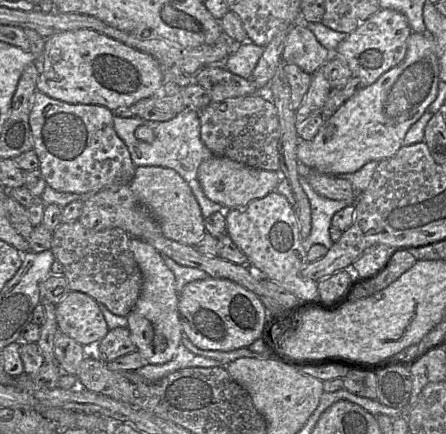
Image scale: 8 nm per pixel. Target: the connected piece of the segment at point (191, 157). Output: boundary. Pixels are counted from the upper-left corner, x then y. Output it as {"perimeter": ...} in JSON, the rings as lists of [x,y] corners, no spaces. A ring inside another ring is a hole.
{"perimeter":[[[185,109],[170,120],[148,121],[140,117],[114,116],[113,126],[116,134],[124,141],[130,152],[131,159],[138,166],[161,166],[174,169],[189,185],[200,206],[204,219],[211,214],[225,210],[224,207],[211,201],[203,193],[198,181],[197,171],[202,161],[211,158],[214,154],[204,145],[200,136],[199,110]],[[139,126],[148,126],[155,133],[155,140],[151,143],[136,138],[135,130]]]}

